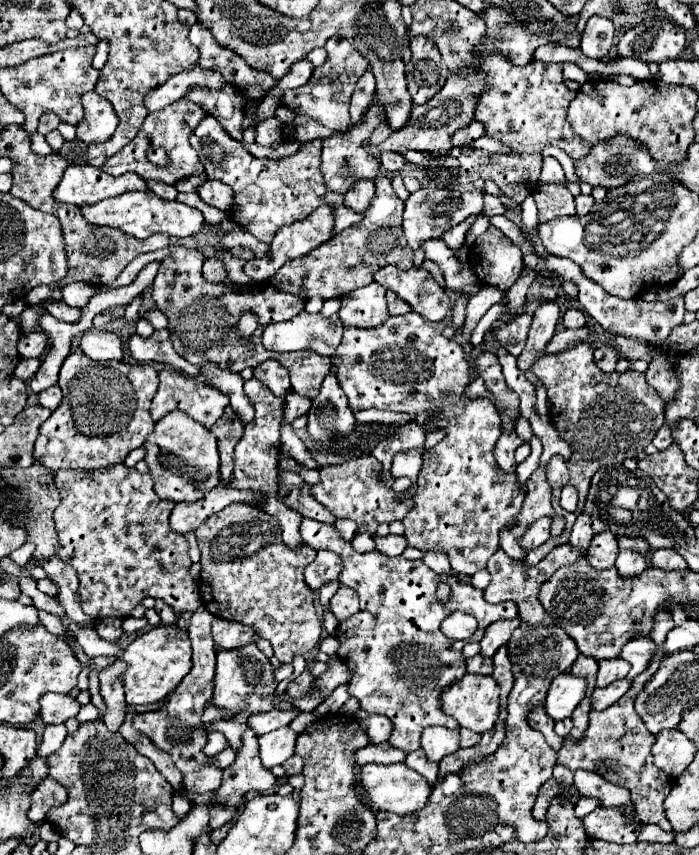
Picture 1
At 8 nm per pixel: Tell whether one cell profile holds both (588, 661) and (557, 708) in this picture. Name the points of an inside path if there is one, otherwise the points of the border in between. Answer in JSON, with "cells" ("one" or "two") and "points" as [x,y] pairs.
{"cells":"two","points":[[569,671],[571,671],[572,674],[587,676],[587,698]]}

